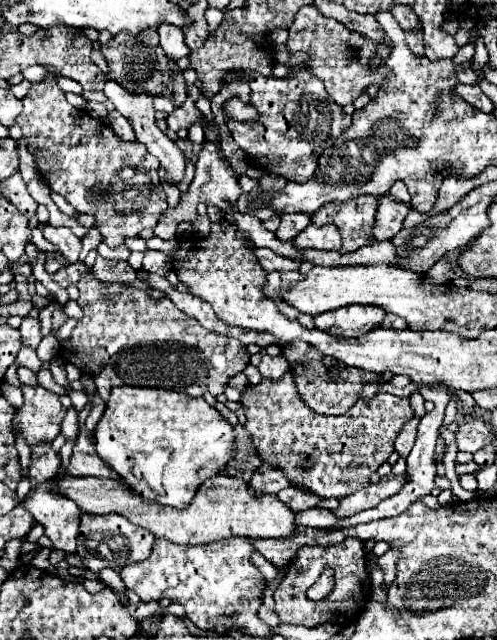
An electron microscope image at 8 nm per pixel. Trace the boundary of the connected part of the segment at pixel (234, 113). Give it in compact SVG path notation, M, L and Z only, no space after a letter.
M230 97L226 105L222 105L222 111L232 121L258 121L260 119L260 113L252 105L242 103L238 97Z

